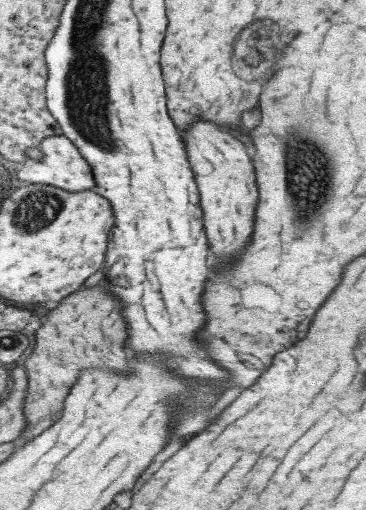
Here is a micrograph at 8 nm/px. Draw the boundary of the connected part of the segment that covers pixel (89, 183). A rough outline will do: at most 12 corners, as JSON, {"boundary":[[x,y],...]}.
{"boundary":[[60,135],[18,164],[24,184],[72,194],[93,189],[91,167]]}

